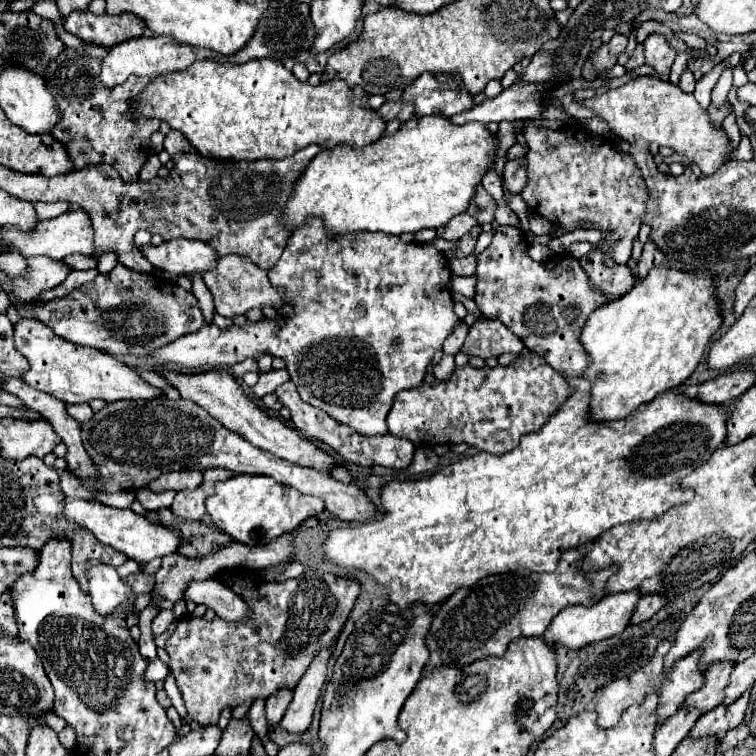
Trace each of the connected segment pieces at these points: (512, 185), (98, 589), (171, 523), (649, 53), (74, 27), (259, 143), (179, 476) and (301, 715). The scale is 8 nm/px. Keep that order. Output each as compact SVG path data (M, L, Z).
M515 159L513 163L505 165L503 171L503 189L505 189L505 197L503 201L509 203L511 197L519 195L523 185L527 181L527 171L525 171L525 159Z
M97 565L89 569L89 595L99 615L107 617L117 611L129 599L131 587L121 581L117 571L109 565Z
M161 509L159 517L161 517L163 525L177 529L181 533L181 537L185 541L185 545L179 547L181 555L187 555L187 557L205 555L205 553L211 553L231 541L231 537L225 535L223 531L217 531L217 529L207 527L203 523L191 523L191 521L183 521L179 517L173 517L173 513L169 509Z
M657 33L649 35L643 43L645 47L645 65L653 67L655 73L657 73L657 79L661 81L667 81L669 79L669 71L671 71L671 65L673 65L673 59L675 59L675 51L671 49L671 45Z
M85 9L85 11L73 11L69 17L65 17L63 27L71 35L83 39L85 43L113 47L131 37L139 37L145 23L133 13L95 15L89 9Z
M215 59L195 61L187 69L167 73L153 79L137 99L137 111L169 123L171 129L181 131L187 141L209 159L221 161L257 161L257 159L285 159L295 151L317 143L321 149L333 147L365 147L377 141L385 129L385 121L369 107L367 95L361 87L349 89L343 81L331 79L319 85L299 81L291 71L273 59L251 59L243 65L219 63Z
M179 471L179 473L165 473L157 479L153 479L153 483L147 485L147 489L151 491L181 491L181 489L193 489L201 483L203 473L201 471Z
M331 647L323 649L313 663L309 665L309 671L301 677L301 683L293 689L293 701L289 703L279 727L285 733L295 733L303 735L313 719L313 709L317 705L321 687L325 683L325 671L327 671L327 661L331 657Z

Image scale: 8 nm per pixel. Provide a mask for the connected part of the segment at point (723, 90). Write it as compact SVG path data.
M725 69L723 75L719 77L713 93L711 93L711 105L721 107L727 101L727 93L729 93L731 85L733 85L733 71L731 69Z

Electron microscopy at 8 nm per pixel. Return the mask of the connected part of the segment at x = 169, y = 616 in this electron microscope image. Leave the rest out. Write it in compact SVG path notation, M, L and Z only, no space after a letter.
M163 609L163 611L153 619L153 635L157 637L157 635L165 633L165 631L167 631L167 627L169 627L173 621L175 621L175 613L173 613L173 611Z

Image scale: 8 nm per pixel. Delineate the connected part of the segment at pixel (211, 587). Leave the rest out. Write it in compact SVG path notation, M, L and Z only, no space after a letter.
M217 579L191 581L183 591L183 599L207 605L225 621L241 621L247 617L245 601Z

